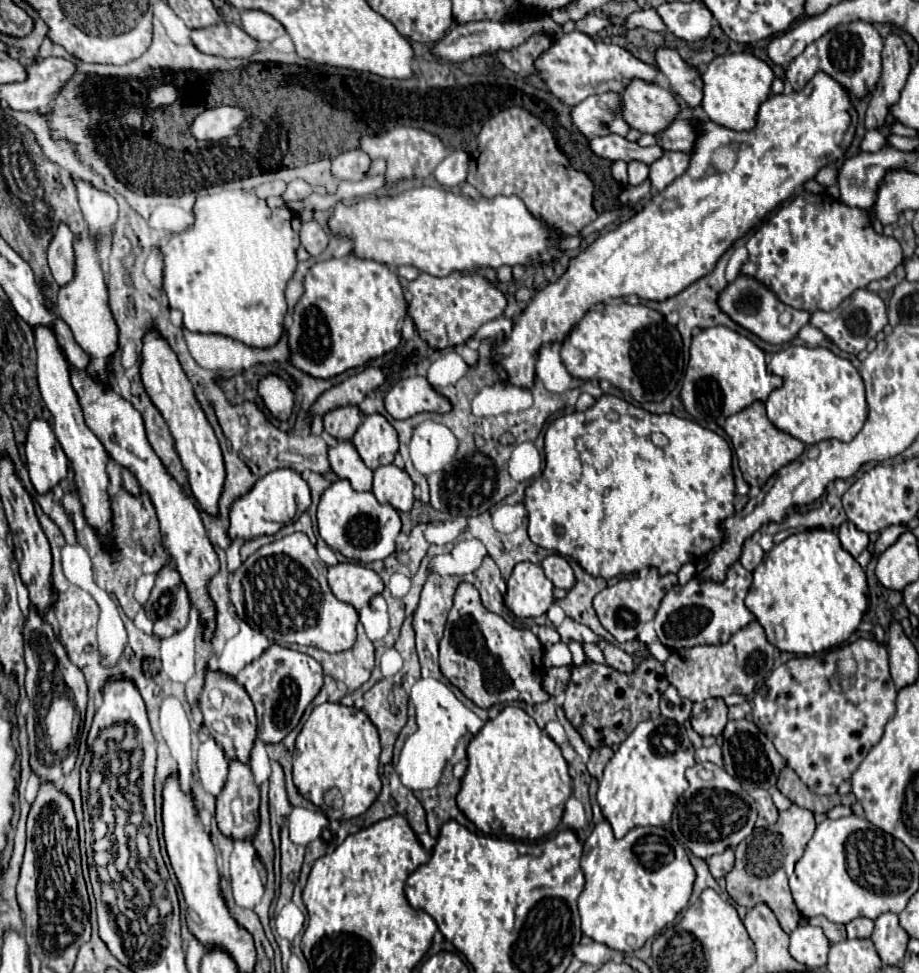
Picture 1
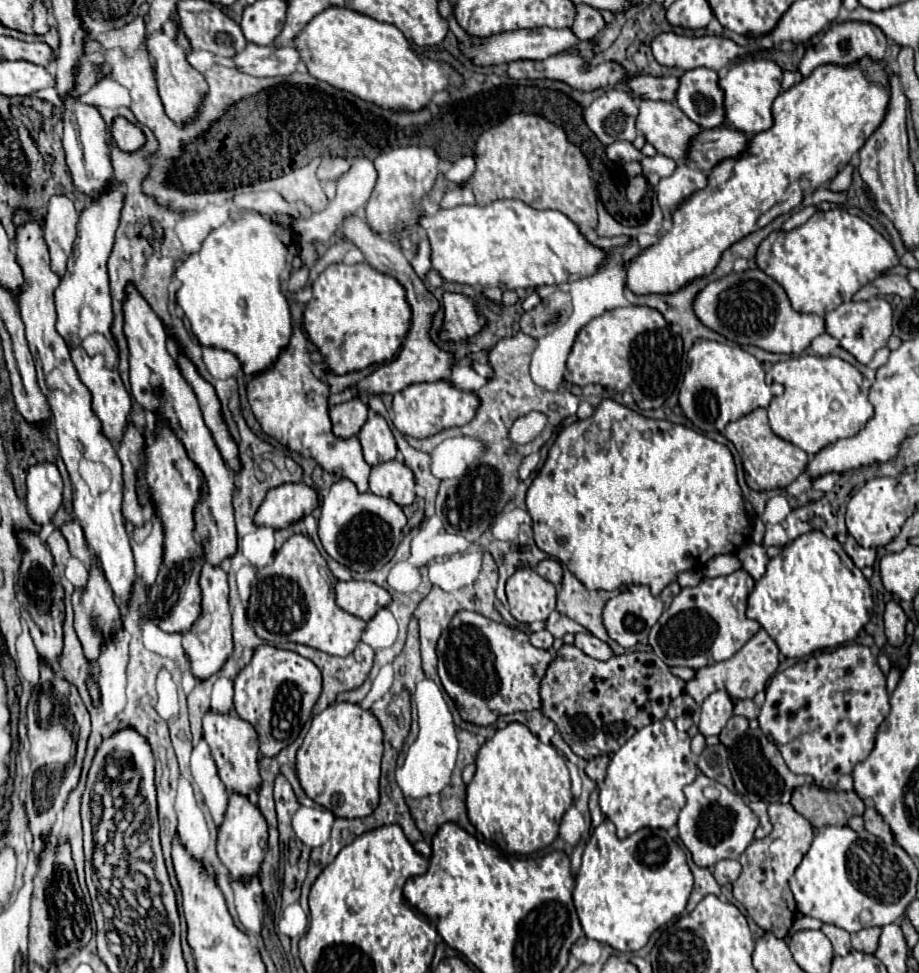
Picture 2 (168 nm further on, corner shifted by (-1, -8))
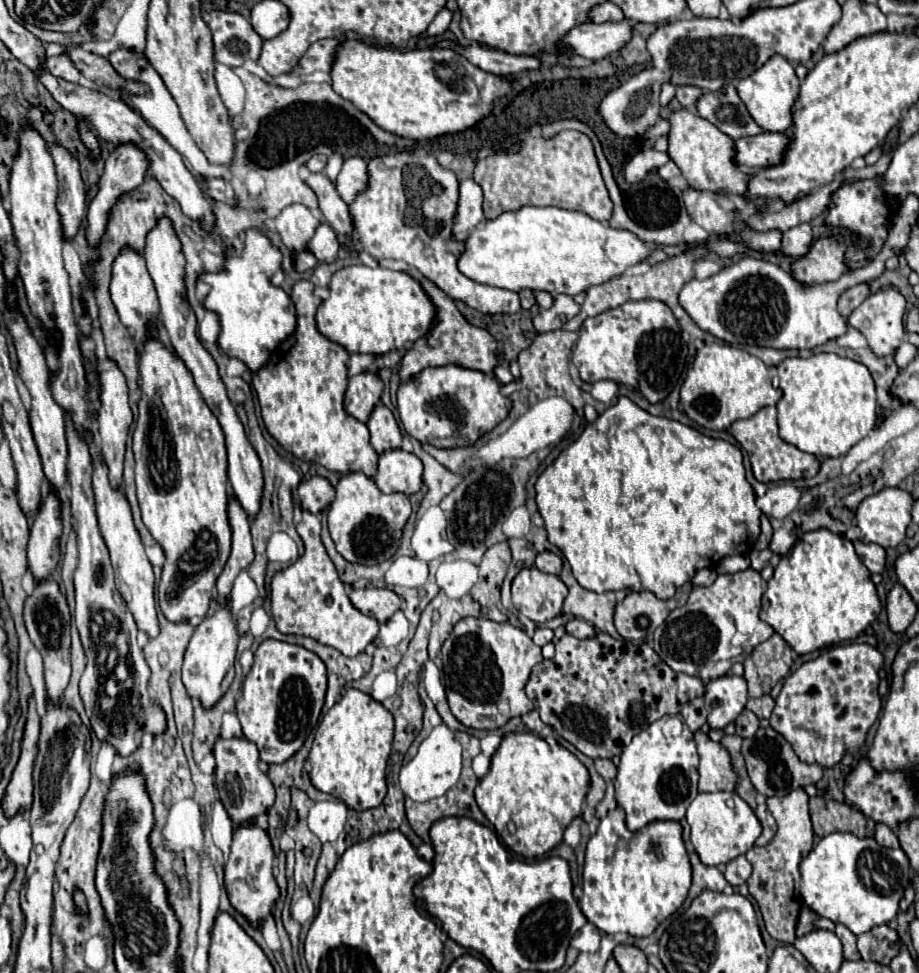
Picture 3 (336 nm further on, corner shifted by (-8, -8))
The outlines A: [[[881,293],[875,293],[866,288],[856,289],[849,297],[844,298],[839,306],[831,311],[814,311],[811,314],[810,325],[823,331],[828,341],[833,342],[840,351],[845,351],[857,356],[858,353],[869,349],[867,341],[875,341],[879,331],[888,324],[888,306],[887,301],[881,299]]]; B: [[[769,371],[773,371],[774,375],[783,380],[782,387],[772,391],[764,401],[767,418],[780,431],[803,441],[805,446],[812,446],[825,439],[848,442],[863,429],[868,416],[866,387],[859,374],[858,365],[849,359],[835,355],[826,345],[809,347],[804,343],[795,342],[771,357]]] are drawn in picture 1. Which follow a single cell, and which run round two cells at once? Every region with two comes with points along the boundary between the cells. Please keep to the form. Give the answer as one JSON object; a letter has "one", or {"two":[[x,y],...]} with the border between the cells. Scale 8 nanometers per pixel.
{"A":"one","B":"one"}

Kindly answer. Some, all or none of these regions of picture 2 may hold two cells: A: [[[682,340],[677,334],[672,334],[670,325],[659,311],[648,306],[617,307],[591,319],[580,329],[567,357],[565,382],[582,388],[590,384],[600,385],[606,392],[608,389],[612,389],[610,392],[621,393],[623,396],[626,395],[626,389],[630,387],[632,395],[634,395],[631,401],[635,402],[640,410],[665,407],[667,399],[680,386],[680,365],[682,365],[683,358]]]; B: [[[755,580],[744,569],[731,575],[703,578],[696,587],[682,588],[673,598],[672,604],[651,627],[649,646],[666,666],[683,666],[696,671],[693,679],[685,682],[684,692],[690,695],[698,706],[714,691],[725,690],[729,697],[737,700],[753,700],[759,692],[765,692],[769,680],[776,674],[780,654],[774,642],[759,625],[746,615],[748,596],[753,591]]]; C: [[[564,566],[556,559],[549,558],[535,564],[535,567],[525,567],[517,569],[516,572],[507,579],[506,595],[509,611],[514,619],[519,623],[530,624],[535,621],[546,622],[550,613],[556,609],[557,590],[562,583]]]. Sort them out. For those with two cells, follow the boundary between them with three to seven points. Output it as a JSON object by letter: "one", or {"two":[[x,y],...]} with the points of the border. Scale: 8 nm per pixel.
{"A":"one","B":{"two":[[761,628],[733,655],[694,669]]},"C":{"two":[[535,566],[536,571],[540,575],[557,587]]}}

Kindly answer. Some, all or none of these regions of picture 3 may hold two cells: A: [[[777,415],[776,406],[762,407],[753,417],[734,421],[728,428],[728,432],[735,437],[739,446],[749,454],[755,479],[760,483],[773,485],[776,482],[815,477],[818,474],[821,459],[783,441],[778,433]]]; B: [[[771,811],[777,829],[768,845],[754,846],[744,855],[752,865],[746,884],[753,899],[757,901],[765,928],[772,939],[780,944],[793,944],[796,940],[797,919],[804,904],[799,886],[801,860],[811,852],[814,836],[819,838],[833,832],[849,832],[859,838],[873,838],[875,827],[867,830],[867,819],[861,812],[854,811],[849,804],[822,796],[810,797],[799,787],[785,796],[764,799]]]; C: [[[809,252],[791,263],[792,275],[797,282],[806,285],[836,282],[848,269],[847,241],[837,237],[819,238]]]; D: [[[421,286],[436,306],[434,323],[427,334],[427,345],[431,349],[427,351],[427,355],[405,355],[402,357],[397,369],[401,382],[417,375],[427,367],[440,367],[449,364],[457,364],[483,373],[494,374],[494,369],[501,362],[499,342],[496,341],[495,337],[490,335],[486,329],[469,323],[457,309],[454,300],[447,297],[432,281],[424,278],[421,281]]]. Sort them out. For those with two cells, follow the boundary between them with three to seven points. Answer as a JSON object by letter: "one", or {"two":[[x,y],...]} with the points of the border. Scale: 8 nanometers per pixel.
{"A":"one","B":{"two":[[810,797],[808,800],[808,811],[814,835]]},"C":"one","D":"one"}

